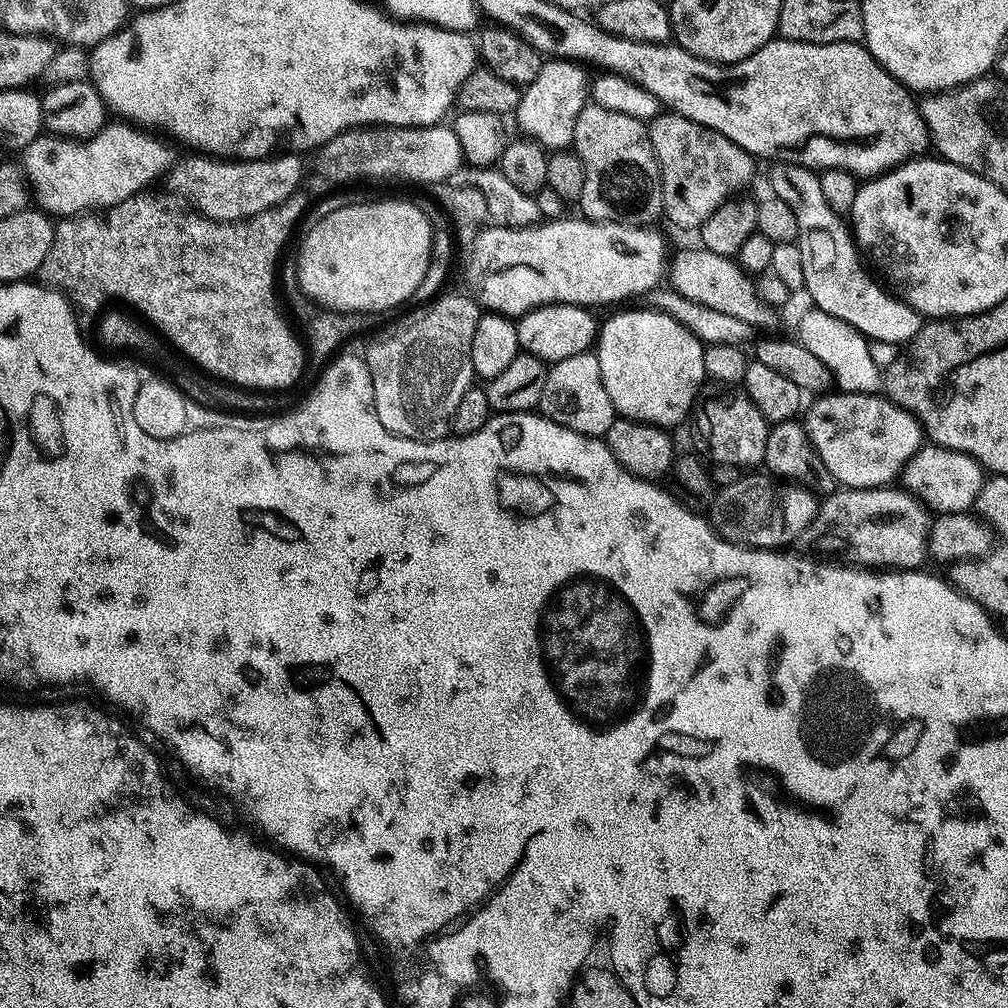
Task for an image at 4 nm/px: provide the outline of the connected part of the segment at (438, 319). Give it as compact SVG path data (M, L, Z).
M447 292L416 306L413 312L406 313L401 320L386 325L384 329L381 327L375 333L377 336L369 342L368 349L363 349L362 355L368 363L374 386L378 422L382 422L382 426L386 426L386 430L395 436L405 436L411 440L438 440L447 437L452 415L454 410L458 410L462 394L473 387L470 346L474 342L474 329L478 327L482 309L471 295L459 296L456 292Z

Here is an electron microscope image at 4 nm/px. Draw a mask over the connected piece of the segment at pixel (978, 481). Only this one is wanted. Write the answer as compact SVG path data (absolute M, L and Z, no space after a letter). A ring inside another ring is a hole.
M931 442L925 443L906 461L898 476L903 491L909 492L925 508L936 514L968 512L984 488L985 479L985 469L981 468L973 456Z

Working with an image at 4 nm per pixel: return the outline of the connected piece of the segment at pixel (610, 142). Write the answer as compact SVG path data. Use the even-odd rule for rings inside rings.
M591 102L585 103L584 109L578 114L578 122L574 122L572 148L582 162L582 170L586 170L586 182L582 182L578 207L584 211L581 213L587 219L652 226L657 223L656 219L664 216L660 164L652 149L645 121L630 118L630 114L618 114L618 110L606 110Z

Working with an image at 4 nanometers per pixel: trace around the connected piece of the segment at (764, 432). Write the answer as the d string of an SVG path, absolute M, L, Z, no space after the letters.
M716 390L720 392L712 392L701 395L694 405L694 420L696 416L696 432L700 435L700 440L704 443L704 448L713 457L715 463L734 463L739 465L741 469L748 470L751 464L757 466L763 465L764 455L766 454L766 438L768 437L769 422L763 414L758 410L758 406L754 406L754 402L750 397L745 396L740 390Z

